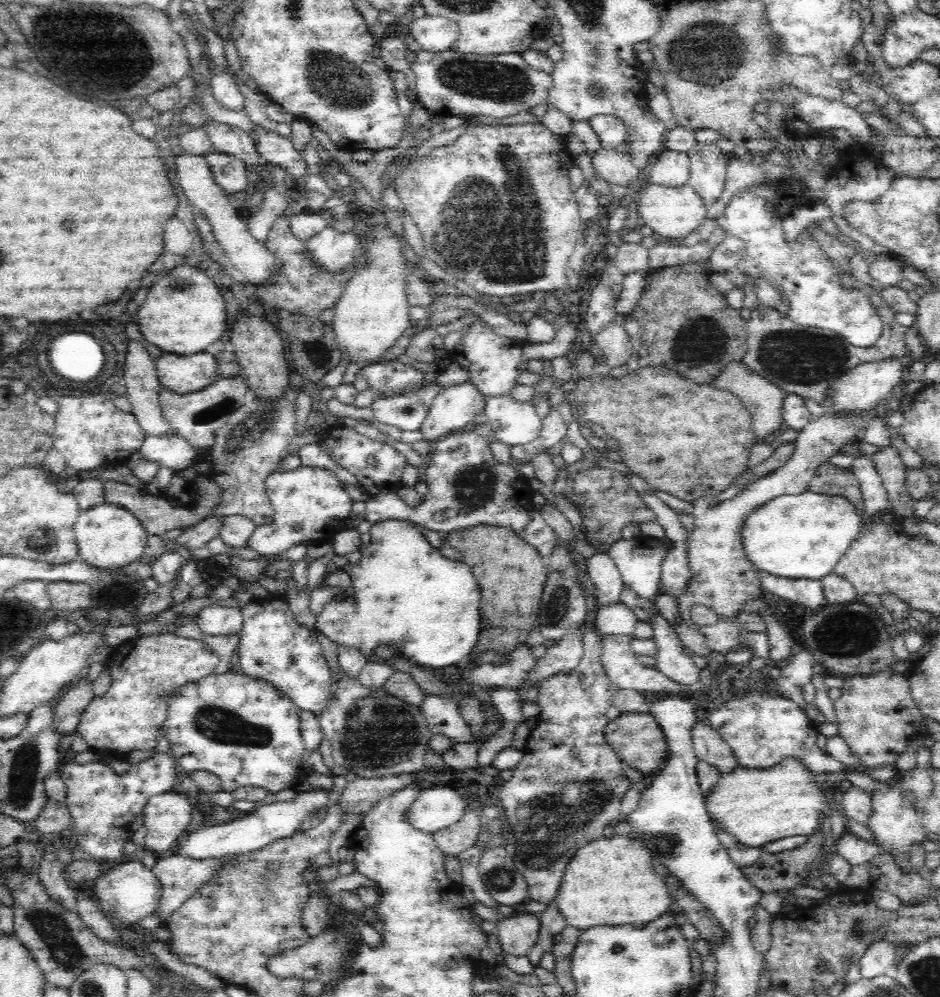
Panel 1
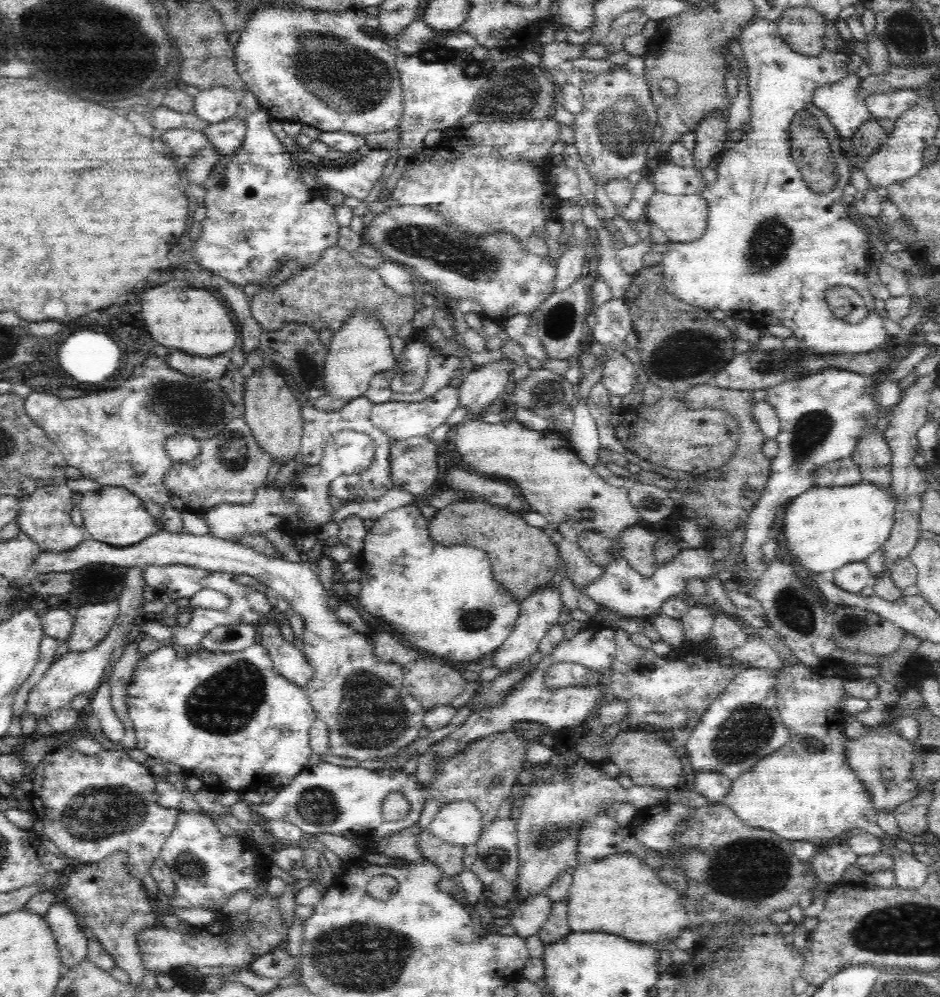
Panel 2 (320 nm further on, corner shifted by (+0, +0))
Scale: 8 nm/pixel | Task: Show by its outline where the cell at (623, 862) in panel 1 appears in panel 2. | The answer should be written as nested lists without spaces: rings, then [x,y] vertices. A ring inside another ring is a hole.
[[[618,853],[608,858],[586,863],[574,871],[573,883],[568,898],[568,923],[571,933],[604,932],[620,936],[635,944],[650,944],[660,948],[675,943],[678,936],[689,929],[689,919],[685,907],[681,905],[682,896],[670,885],[660,880],[655,869],[628,853]]]

